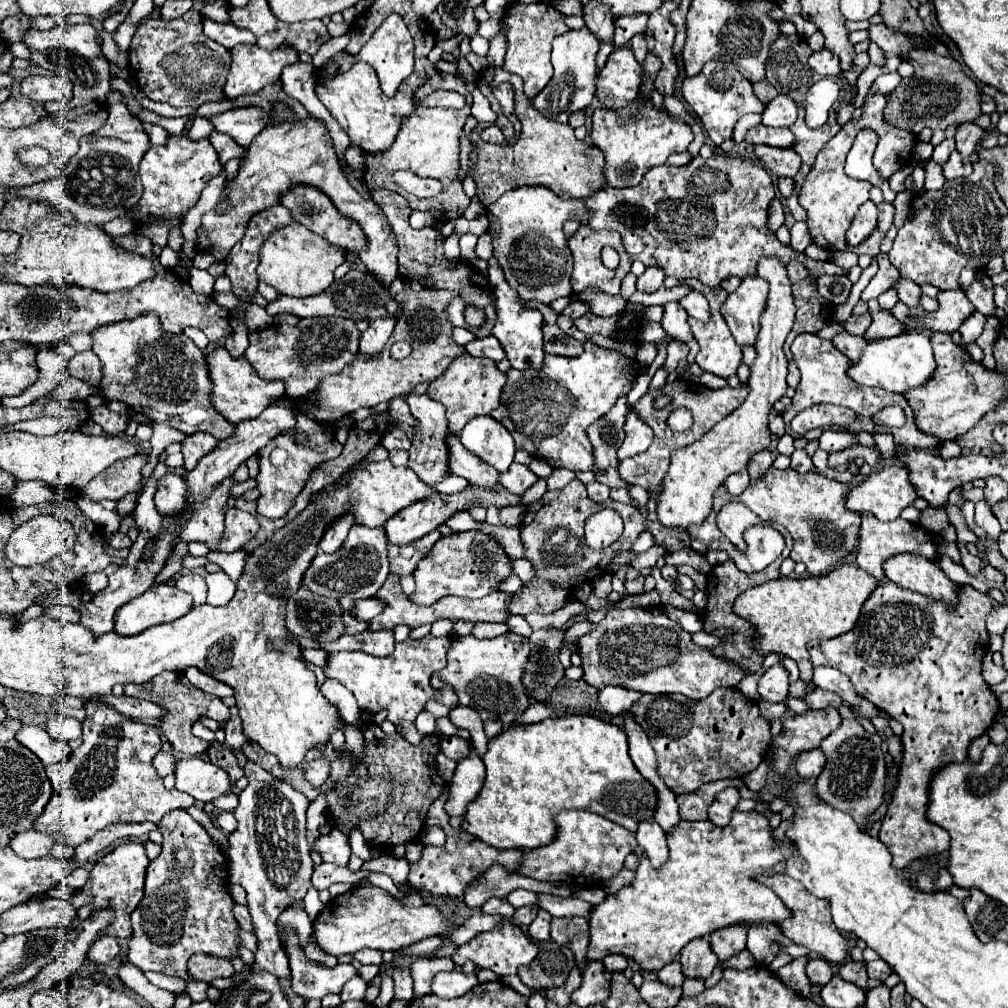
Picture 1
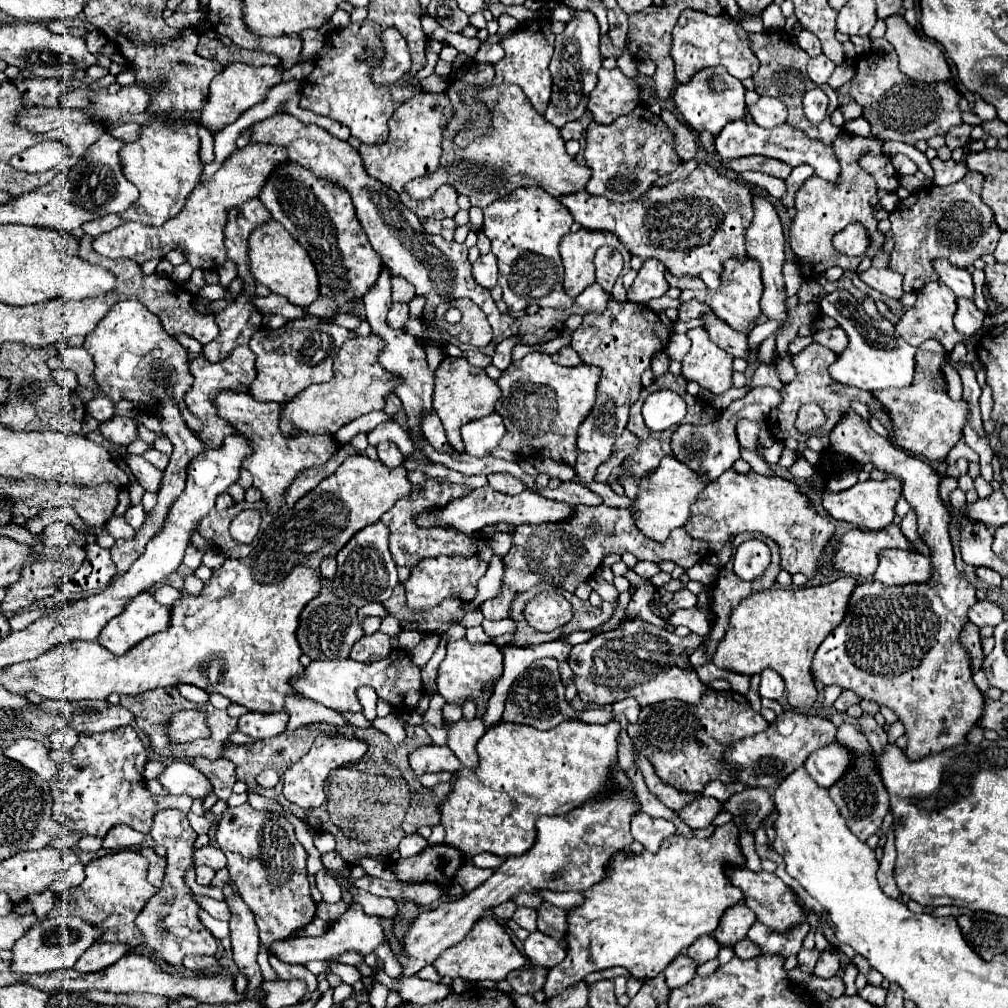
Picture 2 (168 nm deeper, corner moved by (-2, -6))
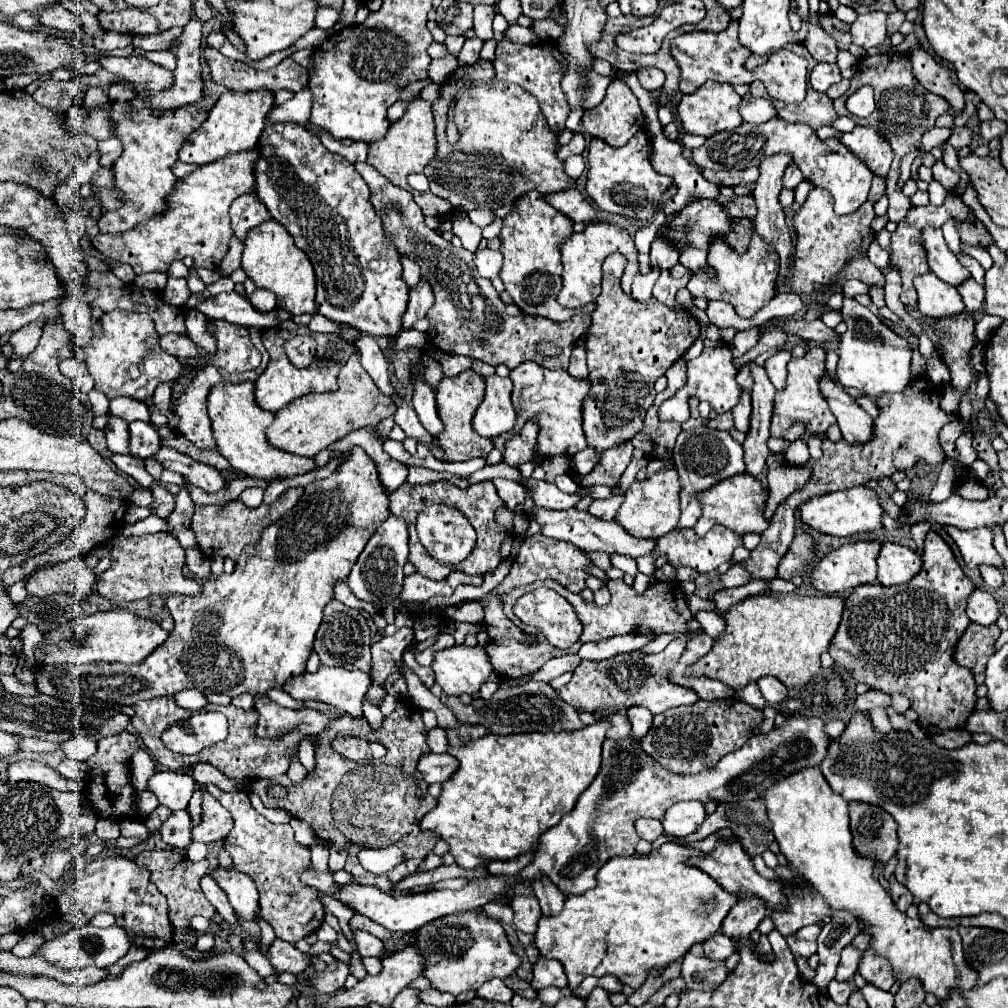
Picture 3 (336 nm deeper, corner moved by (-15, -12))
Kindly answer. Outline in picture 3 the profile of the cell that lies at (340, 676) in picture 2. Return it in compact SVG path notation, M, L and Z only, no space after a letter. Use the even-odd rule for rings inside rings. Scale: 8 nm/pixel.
M320 665L316 673L302 673L294 679L290 679L288 683L284 683L284 691L298 701L322 701L326 705L332 705L336 709L340 709L342 713L348 713L352 717L362 717L362 699L366 695L366 691L370 689L372 679L362 673L362 671L346 671L340 667L324 667Z

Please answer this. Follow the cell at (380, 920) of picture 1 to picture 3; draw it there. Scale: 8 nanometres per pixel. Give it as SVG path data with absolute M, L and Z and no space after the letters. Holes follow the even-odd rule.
M276 939L268 949L268 961L276 973L302 973L310 965L310 955L300 953L292 943Z

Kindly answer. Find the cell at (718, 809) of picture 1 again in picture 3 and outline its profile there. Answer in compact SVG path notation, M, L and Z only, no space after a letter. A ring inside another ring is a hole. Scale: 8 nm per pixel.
M680 801L664 813L664 819L660 819L660 823L666 833L676 835L676 837L680 835L686 837L694 833L702 825L704 819L706 819L706 809L702 803Z

